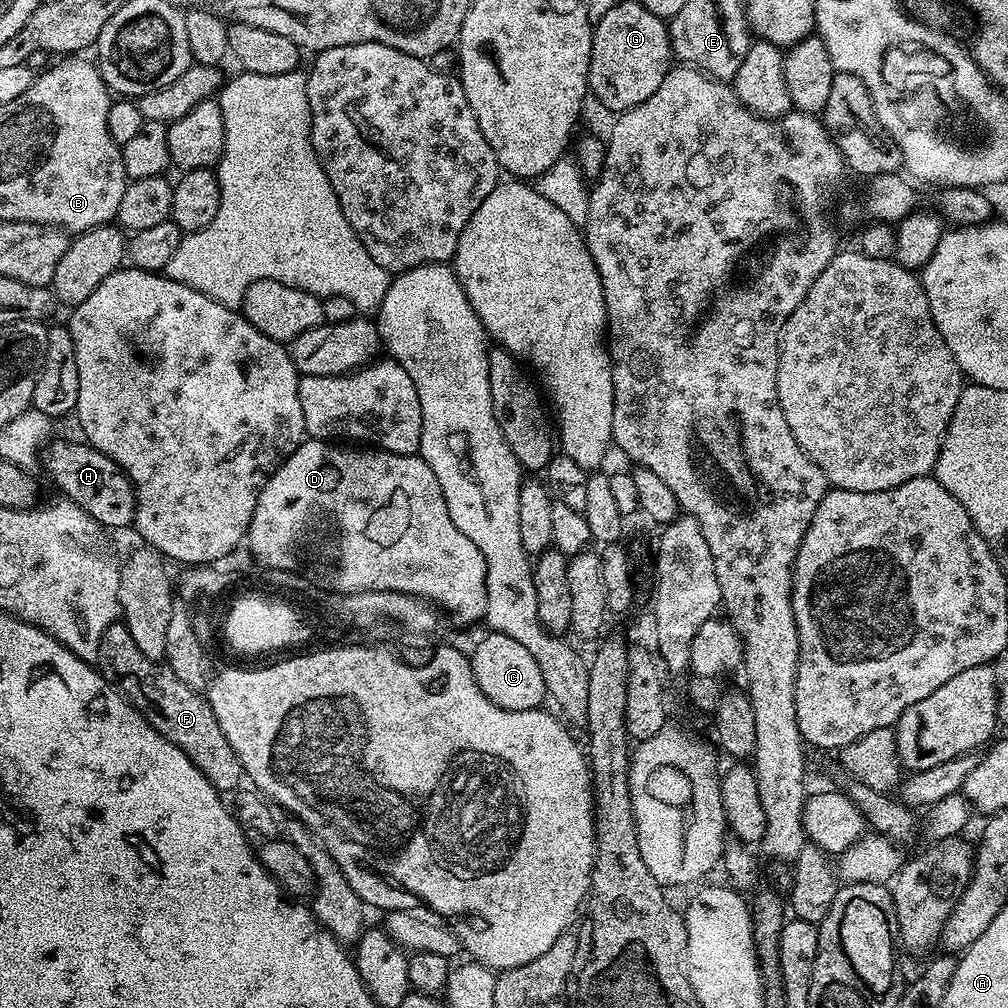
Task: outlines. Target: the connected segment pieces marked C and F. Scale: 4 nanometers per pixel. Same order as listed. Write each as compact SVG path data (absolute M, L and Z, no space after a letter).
M489 631L487 635L470 652L478 690L482 690L494 706L502 706L502 710L534 710L541 707L548 696L548 683L542 678L542 670L534 654L506 634Z
M123 622L106 626L94 664L106 682L119 689L128 703L144 715L146 722L162 734L162 738L174 742L174 746L178 746L178 750L182 750L182 754L202 770L217 792L232 794L241 787L240 780L245 779L244 767L238 754L234 754L234 746L226 742L226 734L222 734L218 718L214 718L207 695L186 686L186 682L182 682L182 678L178 678L167 664L146 658L146 654L138 650L134 638L130 638L130 630L126 630Z

